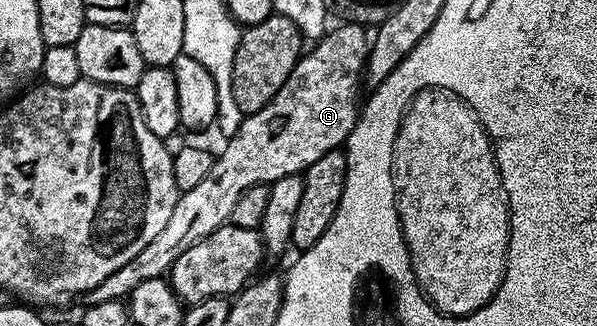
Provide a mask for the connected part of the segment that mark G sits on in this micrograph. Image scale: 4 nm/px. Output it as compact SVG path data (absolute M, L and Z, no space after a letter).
M341 22L340 27L333 29L329 35L324 35L316 44L313 45L312 51L305 50L299 61L294 65L290 77L274 93L274 97L258 113L245 115L240 120L240 127L233 135L227 136L224 148L213 158L210 173L199 185L194 185L194 189L183 192L180 199L174 205L174 213L170 213L170 221L166 221L166 226L162 228L162 233L142 249L142 253L137 253L132 260L126 261L122 269L110 273L106 281L98 284L93 291L86 291L82 296L84 307L93 307L102 305L106 301L115 299L124 301L131 295L142 281L150 281L167 276L172 270L174 261L190 249L190 245L198 245L202 237L210 237L218 228L225 226L232 218L234 204L238 197L250 185L259 183L272 184L287 175L299 175L308 170L318 157L324 156L325 153L343 148L348 141L348 135L354 129L356 120L360 117L362 110L362 95L360 99L360 87L364 83L364 67L368 63L368 49L370 46L370 35L361 24Z

